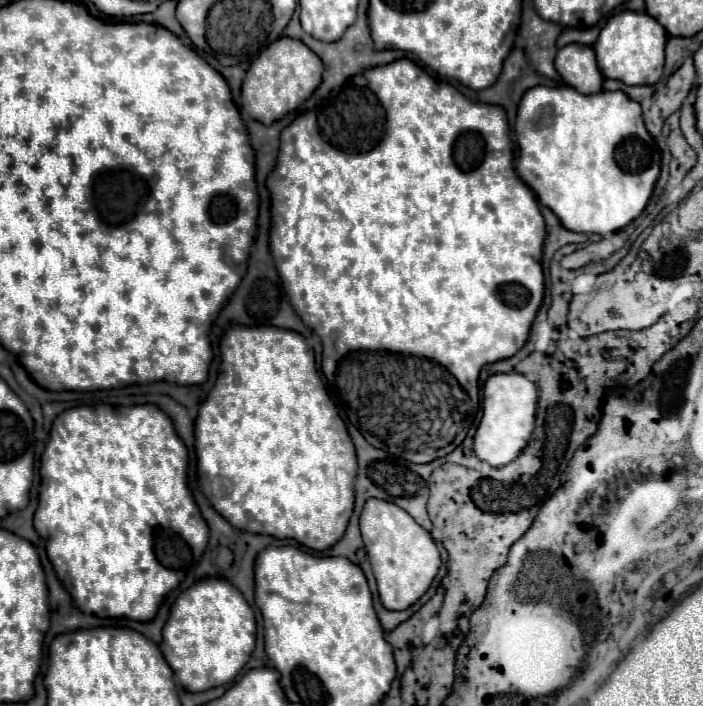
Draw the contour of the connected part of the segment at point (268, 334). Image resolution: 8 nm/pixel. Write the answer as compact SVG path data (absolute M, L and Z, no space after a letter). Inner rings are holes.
M230 326L220 342L222 348L222 374L218 376L212 392L202 402L198 418L196 418L196 454L198 454L198 476L200 486L206 498L212 502L212 506L236 528L252 532L252 534L268 534L274 538L292 538L300 542L306 548L312 550L326 550L334 546L342 534L346 532L348 520L352 516L354 508L354 480L356 480L356 450L352 444L352 438L348 436L346 424L338 416L334 404L330 402L330 396L326 394L324 382L320 378L320 372L316 370L316 360L312 348L308 348L306 340L292 330L284 330L274 326Z

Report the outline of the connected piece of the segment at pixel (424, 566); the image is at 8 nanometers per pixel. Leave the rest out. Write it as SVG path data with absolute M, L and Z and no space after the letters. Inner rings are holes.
M378 498L366 502L360 516L360 530L378 582L382 606L386 610L406 610L430 588L440 568L440 552L432 536L408 512Z

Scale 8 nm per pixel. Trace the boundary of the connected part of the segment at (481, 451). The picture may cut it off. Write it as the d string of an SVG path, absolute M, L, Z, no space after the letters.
M518 372L494 374L484 384L484 414L474 436L474 452L490 466L510 464L528 444L536 420L538 386Z

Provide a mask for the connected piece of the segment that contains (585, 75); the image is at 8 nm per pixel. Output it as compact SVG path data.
M562 46L556 54L556 70L572 88L582 94L596 94L602 90L602 74L598 70L592 46Z

